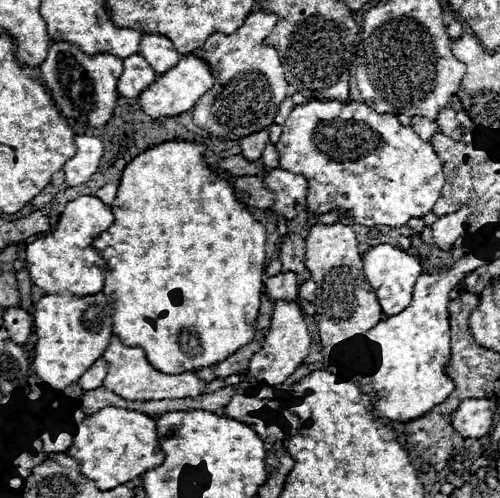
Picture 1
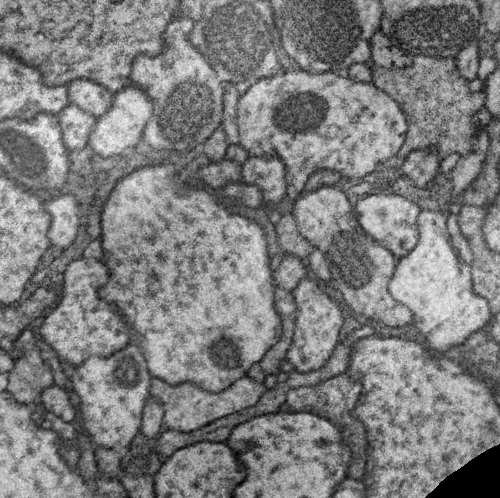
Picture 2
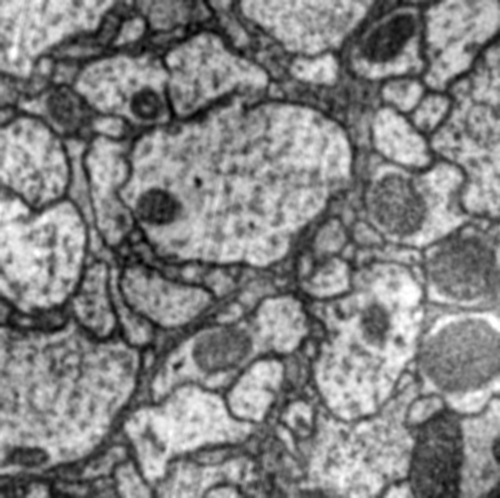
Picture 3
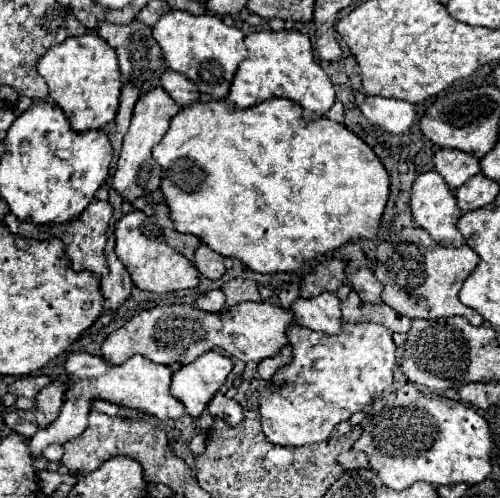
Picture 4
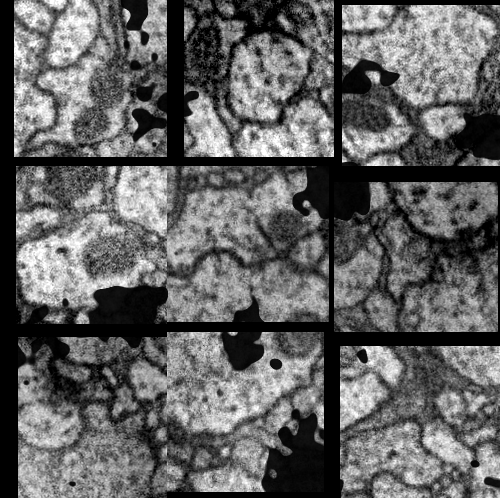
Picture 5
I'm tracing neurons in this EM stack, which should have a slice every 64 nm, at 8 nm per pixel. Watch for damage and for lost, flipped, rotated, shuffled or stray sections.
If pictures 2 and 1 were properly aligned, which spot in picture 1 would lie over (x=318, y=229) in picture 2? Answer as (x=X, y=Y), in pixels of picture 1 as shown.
(x=321, y=255)

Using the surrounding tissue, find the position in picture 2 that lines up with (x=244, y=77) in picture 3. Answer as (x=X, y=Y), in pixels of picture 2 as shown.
(x=81, y=283)

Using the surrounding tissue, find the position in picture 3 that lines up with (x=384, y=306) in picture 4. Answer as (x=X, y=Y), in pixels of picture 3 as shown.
(x=396, y=247)

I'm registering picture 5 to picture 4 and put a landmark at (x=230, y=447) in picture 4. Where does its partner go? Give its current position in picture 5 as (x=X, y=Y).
(x=120, y=451)

